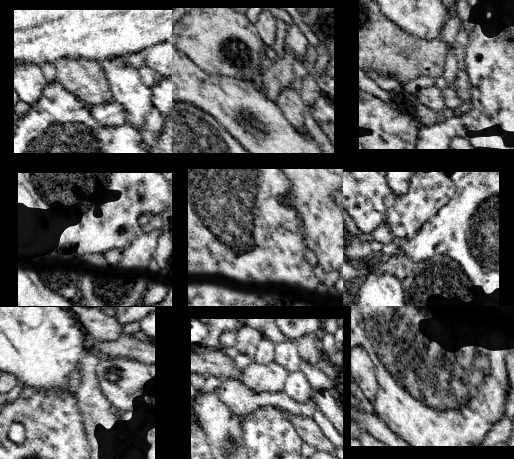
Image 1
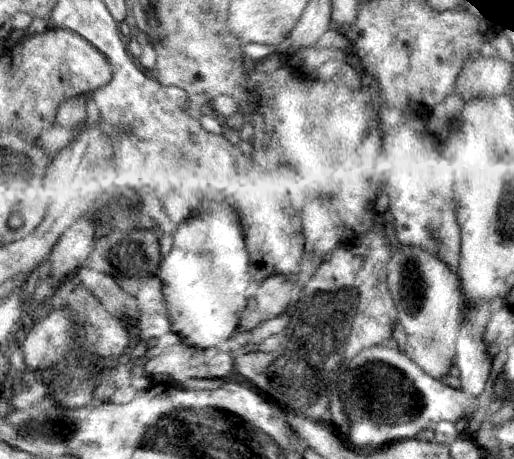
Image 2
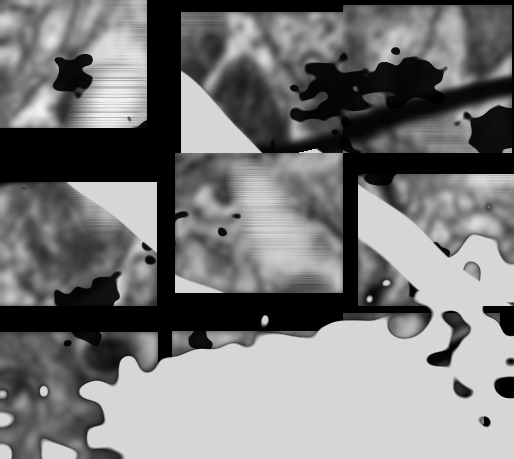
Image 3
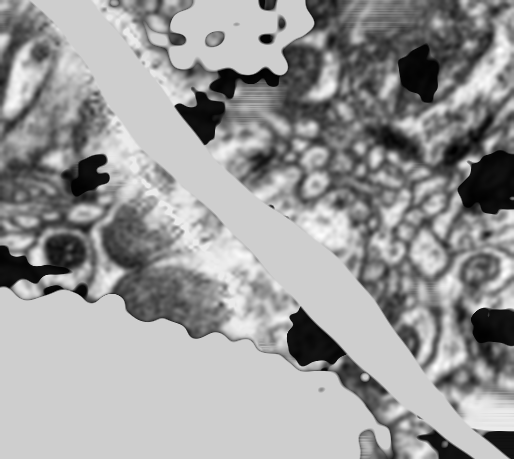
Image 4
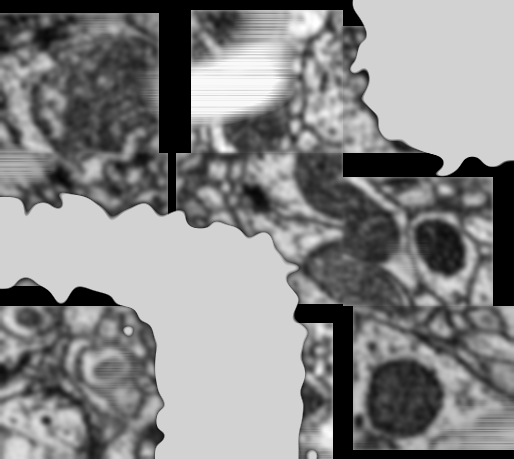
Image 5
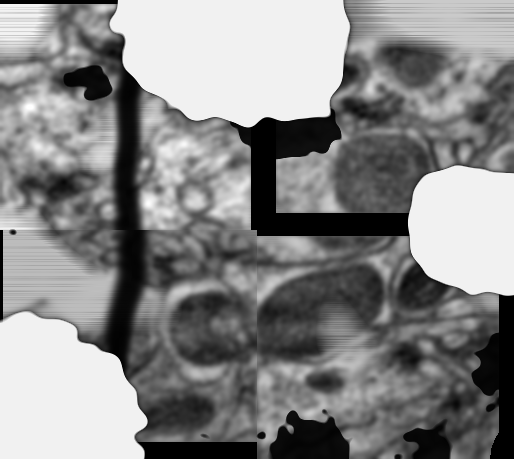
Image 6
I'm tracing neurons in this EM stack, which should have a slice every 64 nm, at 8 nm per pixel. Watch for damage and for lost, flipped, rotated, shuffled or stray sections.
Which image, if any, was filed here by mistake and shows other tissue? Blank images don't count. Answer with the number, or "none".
2

